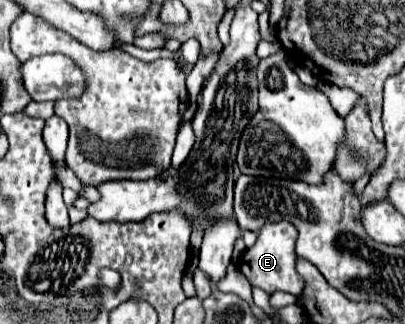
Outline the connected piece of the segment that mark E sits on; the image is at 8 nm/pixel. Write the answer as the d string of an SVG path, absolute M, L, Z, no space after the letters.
M280 221L280 223L270 223L266 227L260 229L256 243L244 251L242 255L242 263L240 263L240 271L248 277L248 281L254 287L264 289L268 295L276 293L276 291L286 291L292 295L300 295L304 289L304 281L302 277L298 277L294 263L296 263L296 253L294 253L294 241L296 241L298 231L294 229L294 225Z

